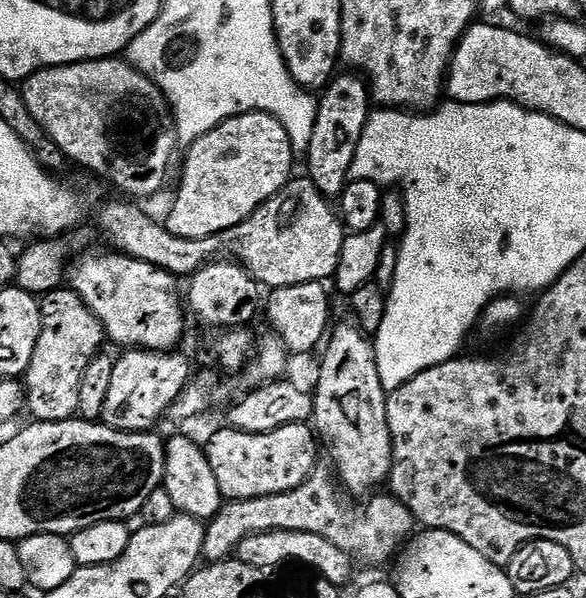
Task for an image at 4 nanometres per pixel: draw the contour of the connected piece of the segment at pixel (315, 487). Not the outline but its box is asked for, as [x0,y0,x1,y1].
[204,468,415,564]

